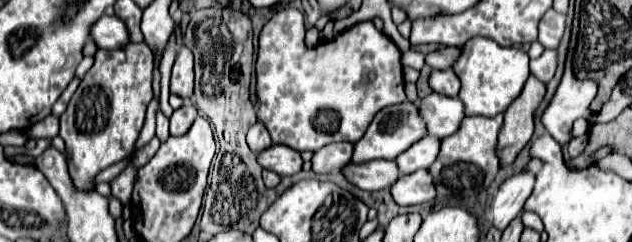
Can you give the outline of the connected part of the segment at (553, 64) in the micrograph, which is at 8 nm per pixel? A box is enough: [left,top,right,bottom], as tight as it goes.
[531,49,557,81]

